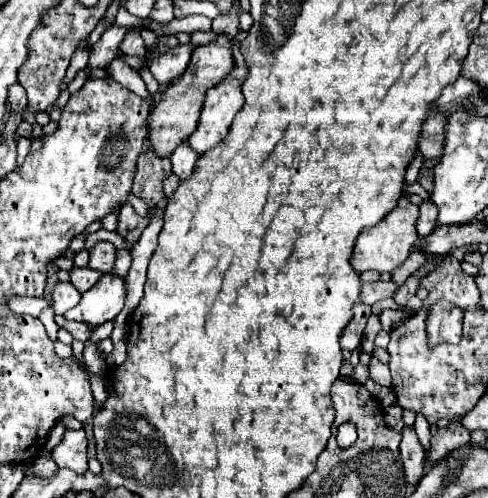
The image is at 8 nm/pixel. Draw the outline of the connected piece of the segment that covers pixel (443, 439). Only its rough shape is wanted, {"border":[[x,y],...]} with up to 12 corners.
{"border":[[460,422],[436,430],[426,454],[442,460],[470,440]]}

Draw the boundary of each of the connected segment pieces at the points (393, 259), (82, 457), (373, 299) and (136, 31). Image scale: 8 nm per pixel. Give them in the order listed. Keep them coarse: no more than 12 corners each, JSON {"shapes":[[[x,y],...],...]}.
{"shapes":[[[406,196],[358,234],[350,264],[390,274],[418,240]],[[68,430],[52,450],[58,468],[88,470],[84,430]],[[394,282],[362,284],[360,300],[368,306],[392,298]],[[130,28],[120,44],[122,54],[144,58],[142,28]]]}

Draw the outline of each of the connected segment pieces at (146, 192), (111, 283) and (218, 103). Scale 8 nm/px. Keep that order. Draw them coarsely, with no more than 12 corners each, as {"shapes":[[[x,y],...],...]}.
{"shapes":[[[140,154],[132,194],[148,210],[164,198],[162,180],[172,174],[170,160]],[[104,274],[82,294],[68,320],[90,330],[118,316],[126,300],[124,278]],[[244,72],[206,92],[198,128],[186,140],[198,154],[226,138],[244,104]]]}

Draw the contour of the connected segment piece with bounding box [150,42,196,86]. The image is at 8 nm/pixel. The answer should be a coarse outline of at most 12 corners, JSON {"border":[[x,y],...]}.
{"border":[[192,42],[178,44],[150,62],[162,86],[186,70]]}

